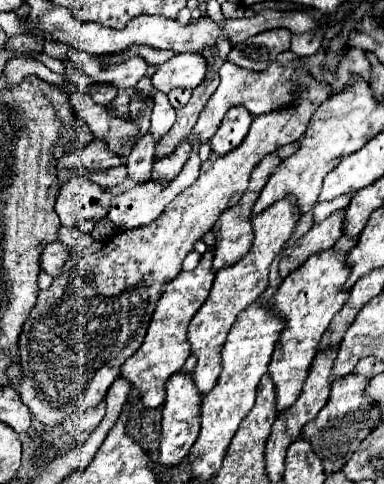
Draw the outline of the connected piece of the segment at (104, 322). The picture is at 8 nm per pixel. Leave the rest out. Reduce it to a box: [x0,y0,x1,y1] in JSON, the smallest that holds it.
[17,70,331,426]

